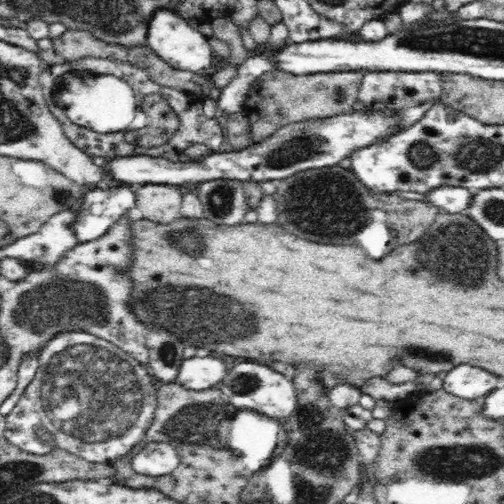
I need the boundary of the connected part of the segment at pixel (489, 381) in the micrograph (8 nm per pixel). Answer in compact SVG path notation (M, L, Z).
M468 364L452 368L448 374L442 374L442 379L444 391L466 400L481 400L498 384L498 376Z

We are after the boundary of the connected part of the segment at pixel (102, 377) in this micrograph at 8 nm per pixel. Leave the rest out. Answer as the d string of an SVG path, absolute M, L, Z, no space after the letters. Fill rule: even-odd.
M70 330L70 332L60 332L54 338L50 338L38 352L38 368L32 382L25 388L22 396L18 399L16 406L12 412L5 417L6 428L2 436L17 446L20 450L37 455L48 454L52 449L62 449L75 454L77 457L83 458L88 462L110 462L128 451L132 451L133 446L136 446L146 434L147 429L152 424L155 413L156 394L155 392L160 387L155 376L149 373L149 369L142 363L135 361L132 356L124 352L121 348L114 346L111 342L98 338L93 334L88 334L85 330Z

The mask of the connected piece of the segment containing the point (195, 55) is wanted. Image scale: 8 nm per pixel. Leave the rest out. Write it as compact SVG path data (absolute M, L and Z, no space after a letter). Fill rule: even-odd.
M158 10L148 22L147 44L151 46L152 52L167 65L189 75L196 75L212 65L214 57L209 39L194 29L186 18L172 10Z

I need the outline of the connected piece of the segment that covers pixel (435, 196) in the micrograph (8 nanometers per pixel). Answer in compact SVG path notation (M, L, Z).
M442 186L420 196L424 202L430 202L440 210L450 214L463 213L472 203L473 192L460 186Z

